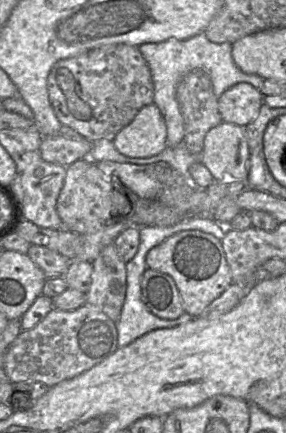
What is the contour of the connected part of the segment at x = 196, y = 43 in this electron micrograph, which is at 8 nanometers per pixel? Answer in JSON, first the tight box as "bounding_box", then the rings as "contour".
{"bounding_box":[89,32,266,184],"contour":[[[204,32],[196,34],[188,39],[179,40],[170,38],[162,42],[144,43],[138,46],[139,51],[143,55],[151,71],[154,84],[153,103],[155,103],[159,108],[166,124],[167,146],[162,152],[152,157],[135,158],[127,157],[120,153],[116,149],[113,140],[99,139],[92,141],[89,158],[96,163],[112,160],[117,163],[120,162],[133,165],[150,165],[152,163],[155,164],[163,161],[168,163],[172,169],[175,169],[183,178],[185,183],[193,184],[189,168],[193,163],[200,161],[200,155],[191,153],[182,143],[185,134],[184,119],[176,97],[177,87],[181,80],[189,72],[195,69],[201,69],[209,74],[213,85],[213,91],[217,98],[219,98],[226,90],[238,83],[249,83],[255,88],[261,90],[264,81],[266,80],[258,75],[244,73],[235,64],[232,58],[232,46],[233,43],[229,42],[220,44],[211,42]]]}

